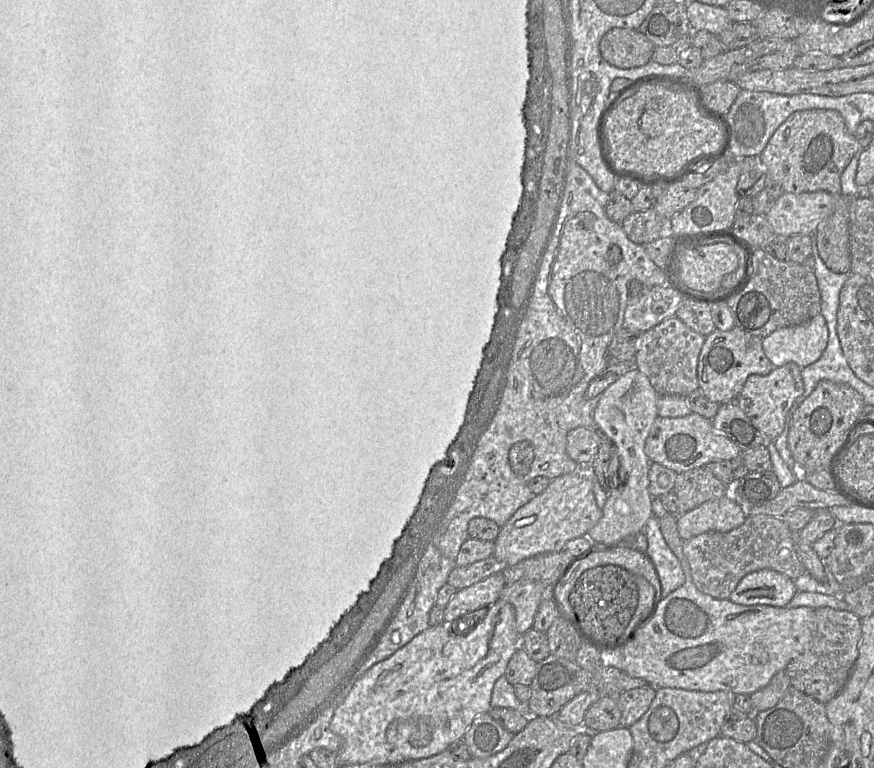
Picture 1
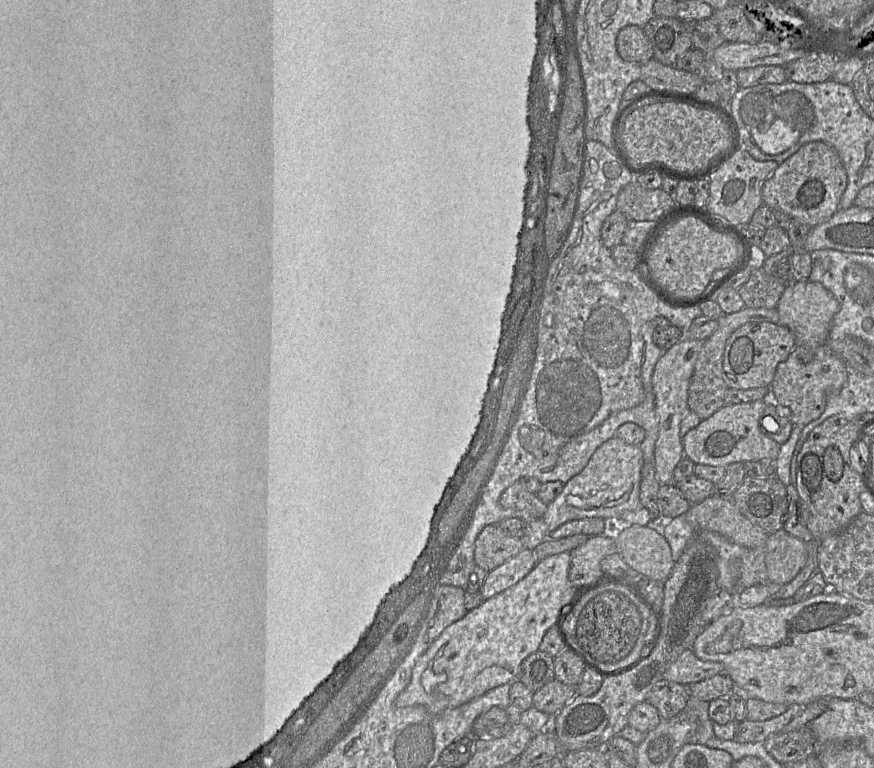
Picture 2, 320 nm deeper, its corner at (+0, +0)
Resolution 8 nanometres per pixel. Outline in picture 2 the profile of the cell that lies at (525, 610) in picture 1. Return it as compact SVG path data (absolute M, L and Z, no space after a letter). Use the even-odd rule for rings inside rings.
M614 529L606 534L591 536L580 547L571 551L569 579L574 586L594 585L608 576L601 568L602 560L617 552Z

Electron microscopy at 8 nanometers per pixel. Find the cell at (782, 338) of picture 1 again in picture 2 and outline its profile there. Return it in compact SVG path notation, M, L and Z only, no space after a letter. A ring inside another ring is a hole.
M809 280L788 283L777 305L780 325L793 333L797 345L809 347L826 346L833 318L839 310L834 295L821 283Z

